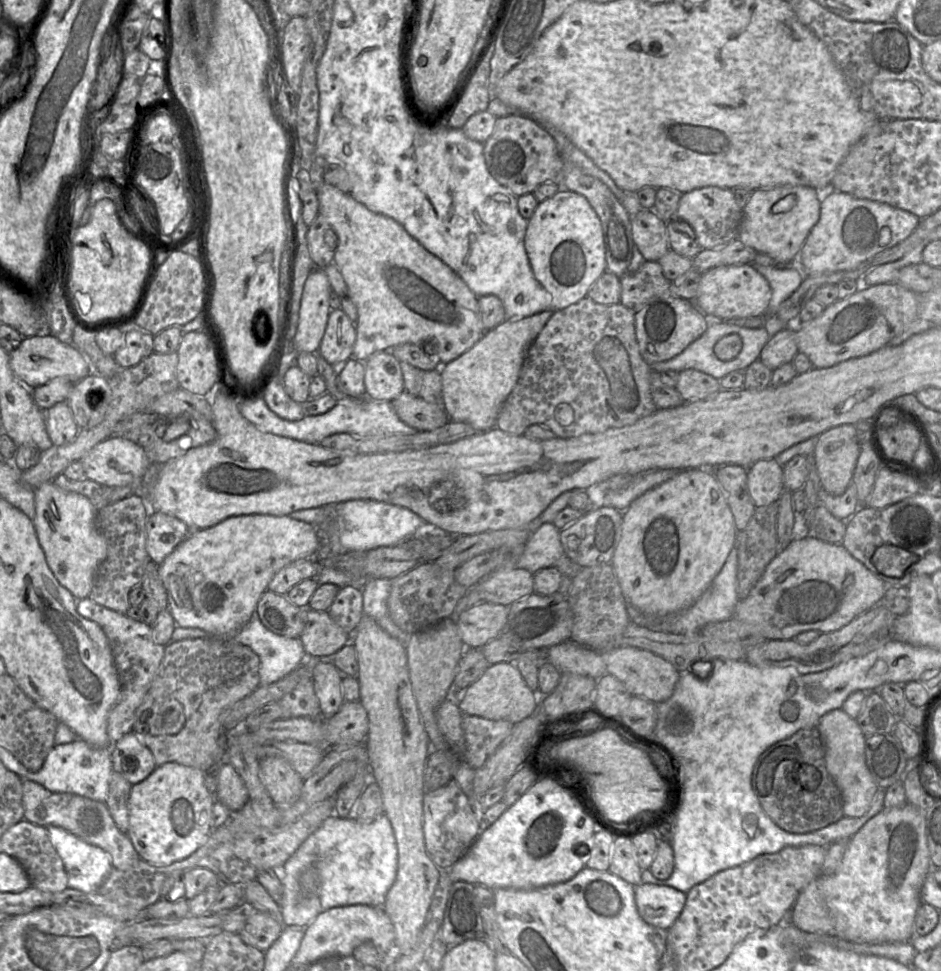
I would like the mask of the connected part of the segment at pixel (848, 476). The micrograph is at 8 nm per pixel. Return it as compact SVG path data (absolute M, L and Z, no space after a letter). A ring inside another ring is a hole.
M843 424L817 437L813 461L822 488L833 496L842 495L852 482L860 453L858 435L854 425Z

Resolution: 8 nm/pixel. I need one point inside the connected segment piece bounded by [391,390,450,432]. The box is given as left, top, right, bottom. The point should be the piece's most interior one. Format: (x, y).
(414, 411)

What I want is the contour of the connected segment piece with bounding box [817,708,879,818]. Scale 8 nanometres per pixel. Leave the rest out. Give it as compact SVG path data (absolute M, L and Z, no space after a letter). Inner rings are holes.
M841 708L823 715L817 729L824 744L826 769L841 793L843 815L850 818L863 816L879 788L866 765L865 735L857 721Z

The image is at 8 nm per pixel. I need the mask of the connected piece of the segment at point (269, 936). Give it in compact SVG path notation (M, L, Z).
M255 911L247 919L239 936L245 944L265 952L280 936L283 927L267 913Z

